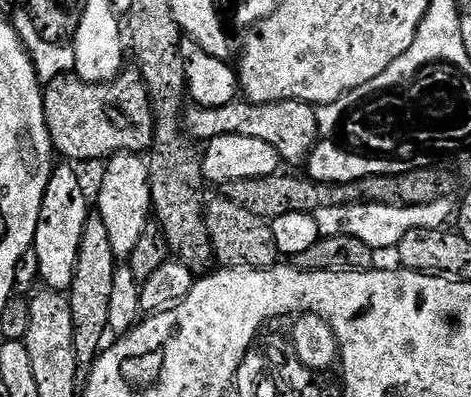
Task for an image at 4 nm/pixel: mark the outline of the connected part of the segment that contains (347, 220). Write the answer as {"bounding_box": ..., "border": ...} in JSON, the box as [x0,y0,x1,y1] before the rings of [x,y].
{"bounding_box":[314,197,448,249],"border":[[[441,197],[432,203],[423,203],[420,207],[391,207],[385,203],[374,203],[371,201],[361,201],[359,203],[347,203],[341,207],[323,207],[314,214],[316,224],[321,236],[325,235],[349,235],[358,237],[373,249],[379,247],[395,248],[400,238],[406,233],[410,233],[419,227],[439,227],[443,228],[448,219],[447,198]]]}

